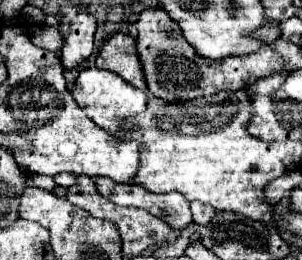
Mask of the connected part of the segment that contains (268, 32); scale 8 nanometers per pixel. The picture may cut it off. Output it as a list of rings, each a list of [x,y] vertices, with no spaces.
[[[265,24],[259,30],[255,30],[251,36],[257,38],[259,42],[263,42],[263,44],[273,44],[279,38],[279,34],[281,34],[281,30],[279,30],[277,24]]]

